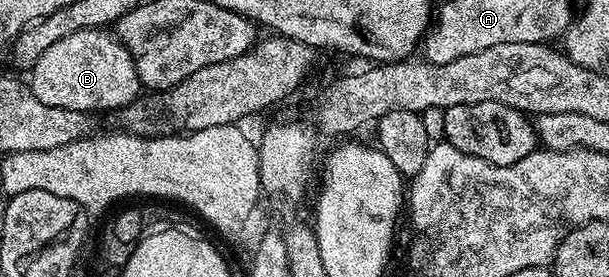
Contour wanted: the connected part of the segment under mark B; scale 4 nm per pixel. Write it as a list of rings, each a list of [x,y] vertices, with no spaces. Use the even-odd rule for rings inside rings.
[[[106,28],[73,31],[73,35],[65,35],[65,39],[57,39],[37,63],[29,70],[29,84],[33,95],[41,99],[41,103],[49,103],[49,107],[65,107],[69,111],[91,113],[95,109],[112,109],[118,111],[131,105],[140,96],[141,86],[137,67],[129,55],[129,51],[120,43],[118,37]]]

